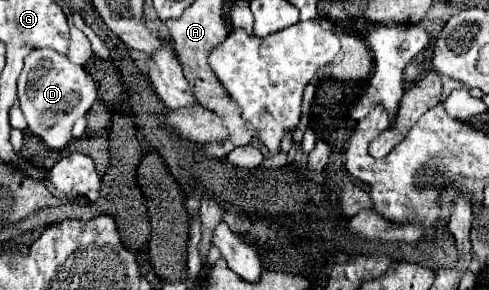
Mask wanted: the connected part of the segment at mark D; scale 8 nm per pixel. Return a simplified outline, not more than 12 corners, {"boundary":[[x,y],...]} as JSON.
{"boundary":[[51,49],[25,59],[19,103],[29,129],[63,149],[97,87]]}

